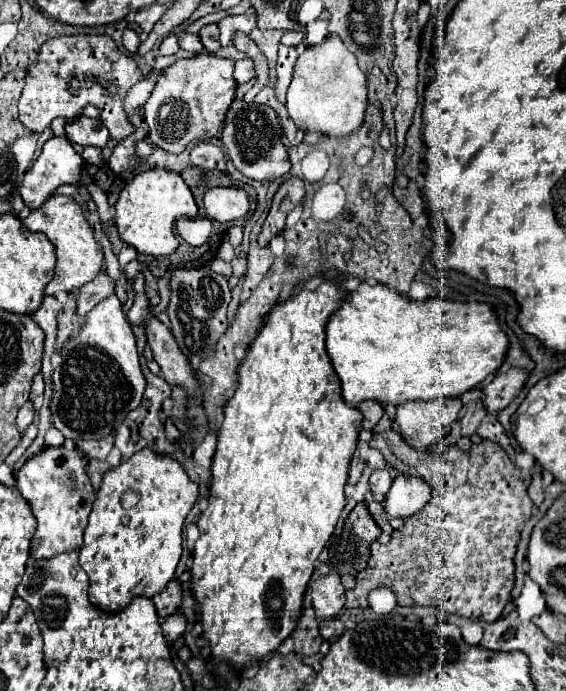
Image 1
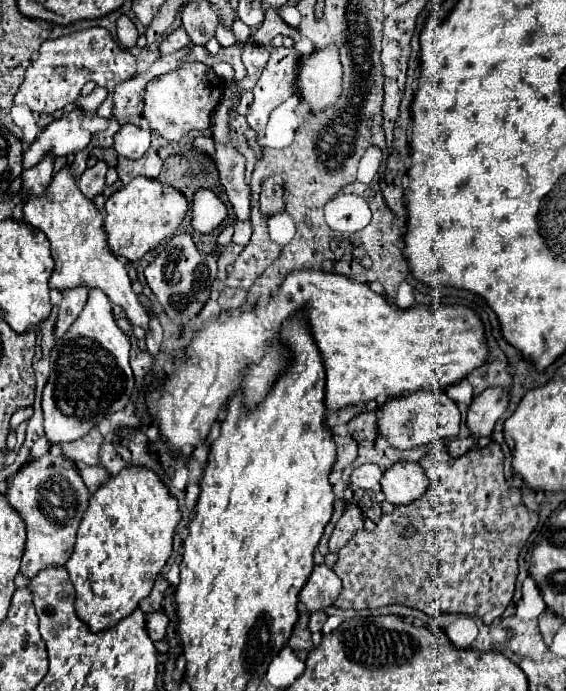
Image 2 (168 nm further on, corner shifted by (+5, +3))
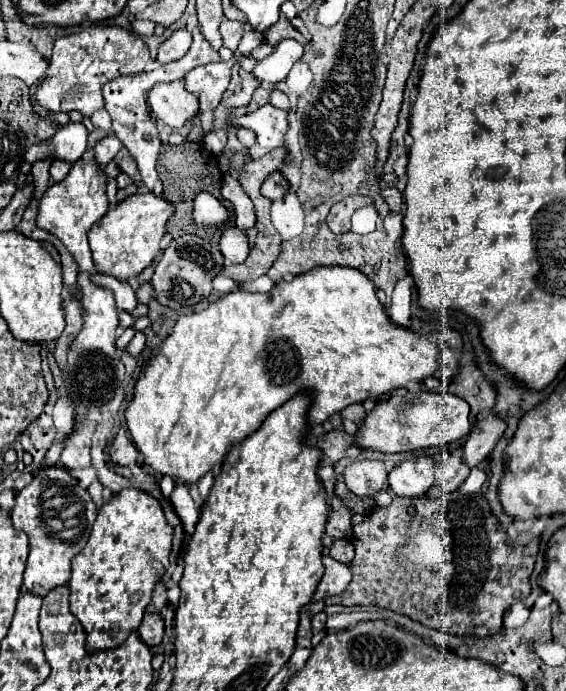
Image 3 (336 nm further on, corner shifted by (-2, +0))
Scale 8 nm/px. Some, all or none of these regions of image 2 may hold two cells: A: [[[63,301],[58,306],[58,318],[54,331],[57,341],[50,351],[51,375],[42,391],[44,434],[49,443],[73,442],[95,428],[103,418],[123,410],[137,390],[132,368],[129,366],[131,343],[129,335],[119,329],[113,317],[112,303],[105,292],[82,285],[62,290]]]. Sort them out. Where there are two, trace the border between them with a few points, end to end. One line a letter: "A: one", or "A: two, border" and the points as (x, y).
A: two, border (90, 289), (78, 316), (69, 328), (57, 338)

